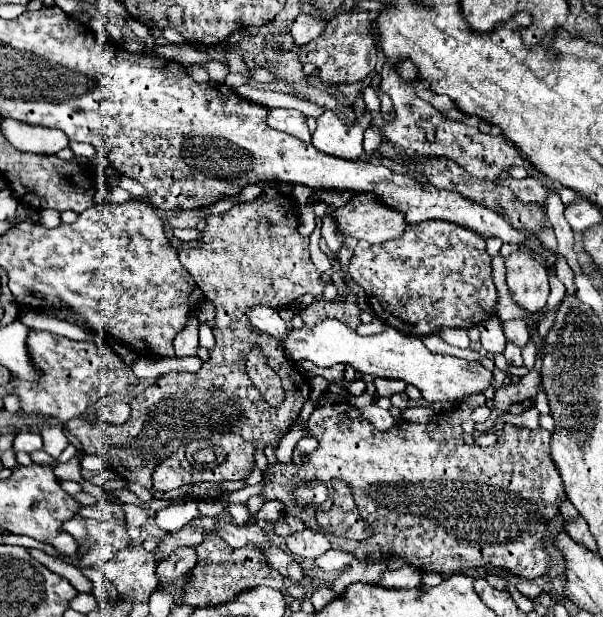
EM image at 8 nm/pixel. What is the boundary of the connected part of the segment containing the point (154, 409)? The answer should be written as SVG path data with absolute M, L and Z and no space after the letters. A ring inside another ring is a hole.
M267 188L259 198L245 202L245 204L235 204L223 214L215 214L207 218L207 230L201 234L201 246L197 248L187 248L179 250L179 260L187 268L187 272L193 276L195 284L203 290L205 298L215 304L215 348L209 352L209 360L203 362L199 372L169 372L161 376L155 384L151 384L145 392L141 392L133 402L131 402L131 416L125 424L121 426L109 426L103 422L89 422L85 418L71 418L63 428L67 428L79 442L83 444L85 454L97 454L105 460L109 470L113 470L119 478L127 482L139 482L143 488L151 490L151 472L163 458L169 458L189 436L197 438L207 438L215 434L237 434L245 438L247 442L253 442L253 446L263 452L267 446L277 448L281 438L289 432L291 422L303 408L303 404L309 400L311 386L309 380L299 374L295 364L283 354L283 348L275 338L269 334L255 334L251 330L251 324L247 322L247 310L251 306L277 306L277 300L297 300L303 294L315 294L319 296L323 292L323 282L321 274L317 272L315 264L311 262L309 256L309 238L301 236L297 226L297 206L295 206L295 216L293 216L293 198L289 194L281 194L273 188ZM261 344L265 358L269 360L269 366L281 376L283 388L287 388L287 400L279 406L273 408L265 402L261 390L251 382L247 374L247 354L251 346Z

